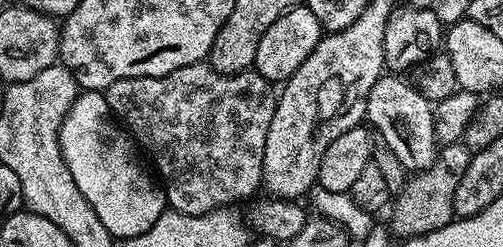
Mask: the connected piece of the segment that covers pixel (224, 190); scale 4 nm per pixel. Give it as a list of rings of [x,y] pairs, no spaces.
[[[200,62],[181,66],[181,70],[164,76],[118,80],[105,89],[105,95],[112,113],[122,121],[138,147],[155,159],[154,171],[161,177],[170,211],[200,216],[235,206],[238,200],[250,201],[254,192],[264,187],[265,137],[269,134],[269,122],[273,122],[277,99],[271,88],[272,81],[260,72],[248,70],[226,76],[210,63]]]

